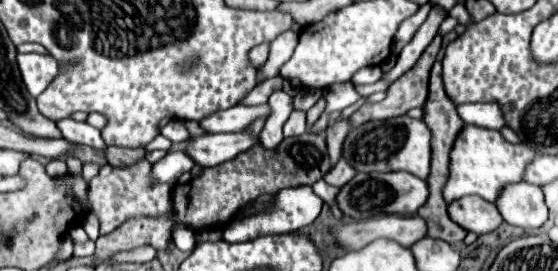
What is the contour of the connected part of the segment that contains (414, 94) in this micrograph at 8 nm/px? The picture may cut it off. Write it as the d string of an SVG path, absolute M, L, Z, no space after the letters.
M436 35L434 41L426 47L422 57L418 59L418 63L390 85L384 101L362 105L356 113L352 113L350 117L352 127L364 125L366 121L382 121L390 117L400 117L400 115L406 115L414 107L422 107L428 99L430 69L440 51L440 43L442 43L442 37Z

